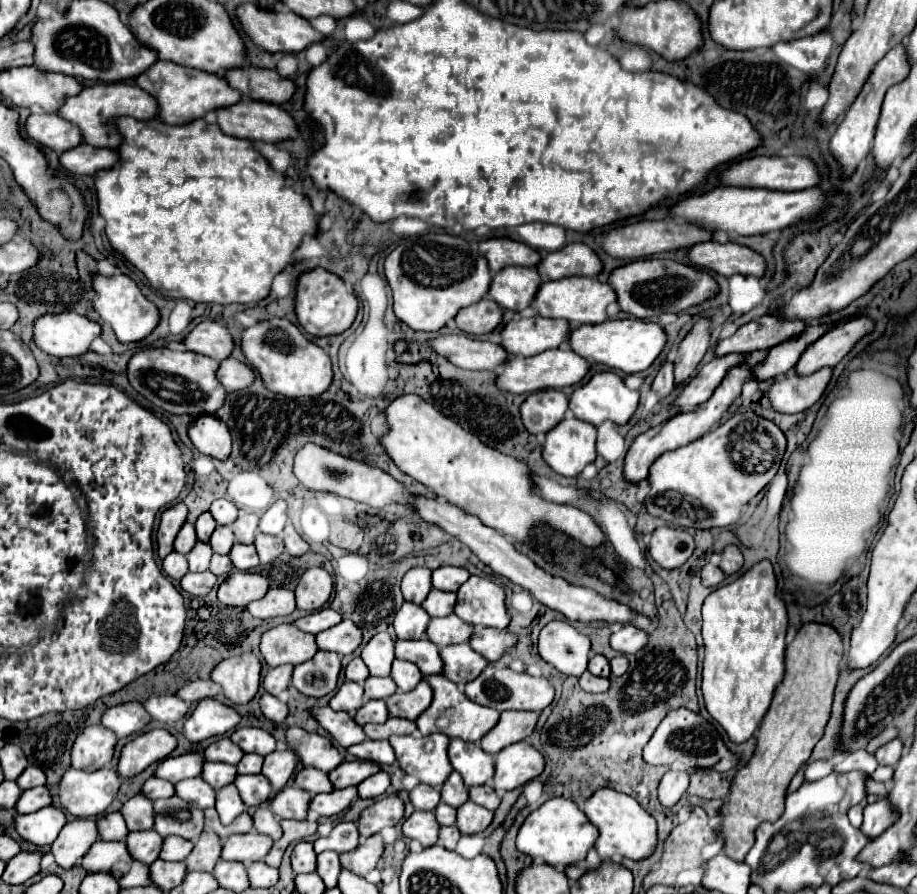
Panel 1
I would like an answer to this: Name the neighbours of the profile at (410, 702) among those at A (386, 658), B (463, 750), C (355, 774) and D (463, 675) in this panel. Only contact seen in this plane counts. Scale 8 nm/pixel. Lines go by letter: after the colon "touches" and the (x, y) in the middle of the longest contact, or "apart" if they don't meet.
A: apart
B: apart
C: apart
D: apart

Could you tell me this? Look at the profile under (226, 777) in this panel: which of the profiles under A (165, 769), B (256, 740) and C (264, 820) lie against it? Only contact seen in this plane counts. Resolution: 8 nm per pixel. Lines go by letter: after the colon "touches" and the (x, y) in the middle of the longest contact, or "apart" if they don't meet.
A: touches (201, 767)
B: apart
C: apart

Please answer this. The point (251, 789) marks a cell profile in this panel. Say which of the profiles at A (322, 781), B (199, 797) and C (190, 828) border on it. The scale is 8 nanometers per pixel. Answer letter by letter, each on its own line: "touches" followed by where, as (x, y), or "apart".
A: apart
B: apart
C: apart

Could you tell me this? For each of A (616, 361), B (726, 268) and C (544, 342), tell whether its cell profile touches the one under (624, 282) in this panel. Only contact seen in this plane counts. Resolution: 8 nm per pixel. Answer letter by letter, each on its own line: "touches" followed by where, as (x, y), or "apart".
A: touches (639, 318)
B: touches (700, 267)
C: apart

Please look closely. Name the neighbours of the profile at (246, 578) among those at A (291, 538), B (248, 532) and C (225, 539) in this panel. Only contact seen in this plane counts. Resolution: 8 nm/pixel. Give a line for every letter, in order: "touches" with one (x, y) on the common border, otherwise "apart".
A: apart
B: apart
C: apart

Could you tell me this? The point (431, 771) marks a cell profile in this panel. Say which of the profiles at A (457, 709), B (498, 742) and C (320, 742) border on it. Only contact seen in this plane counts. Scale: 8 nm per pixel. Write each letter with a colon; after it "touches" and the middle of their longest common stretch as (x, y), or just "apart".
A: touches (435, 732)
B: apart
C: apart

